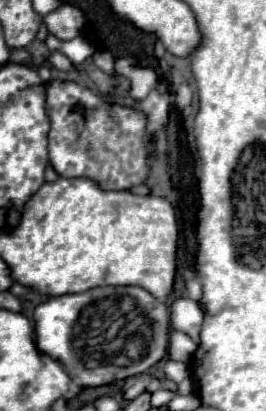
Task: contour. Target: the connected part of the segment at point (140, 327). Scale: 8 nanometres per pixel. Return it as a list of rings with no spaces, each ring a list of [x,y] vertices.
[[[103,286],[41,302],[35,312],[37,348],[61,362],[81,388],[95,388],[139,376],[167,356],[171,310],[139,286]]]

